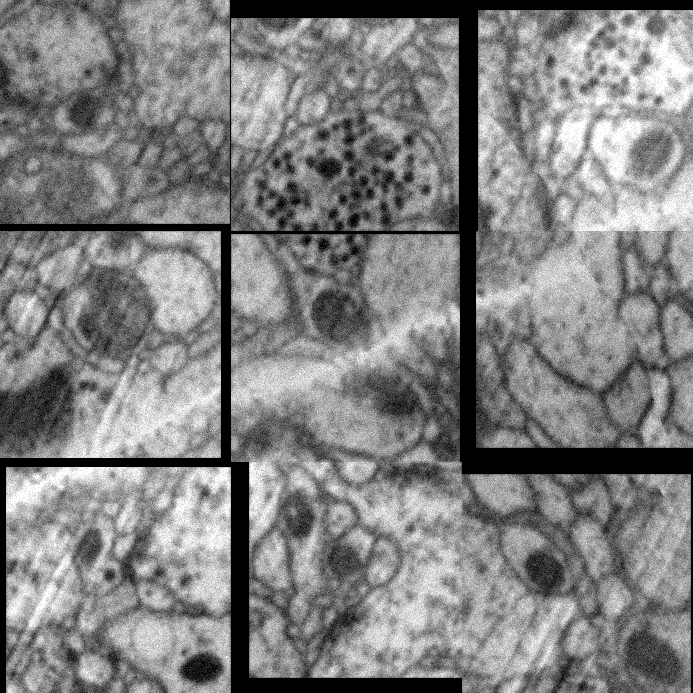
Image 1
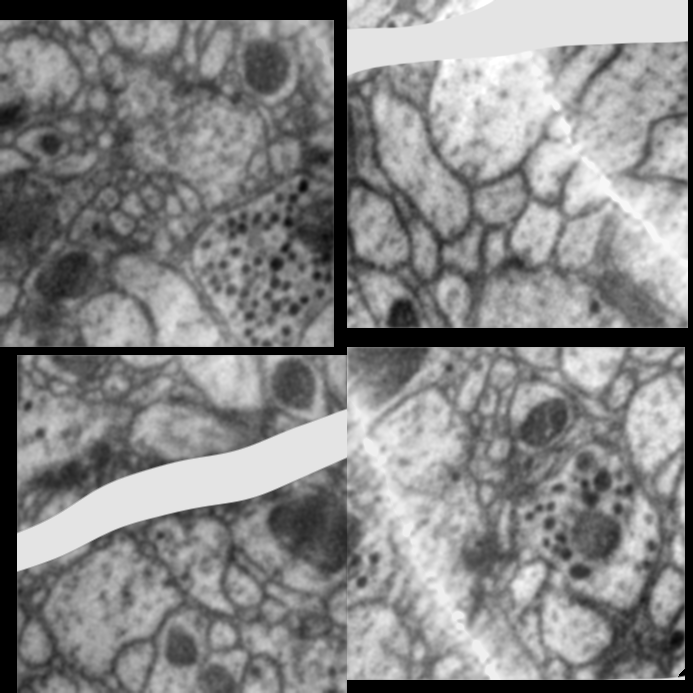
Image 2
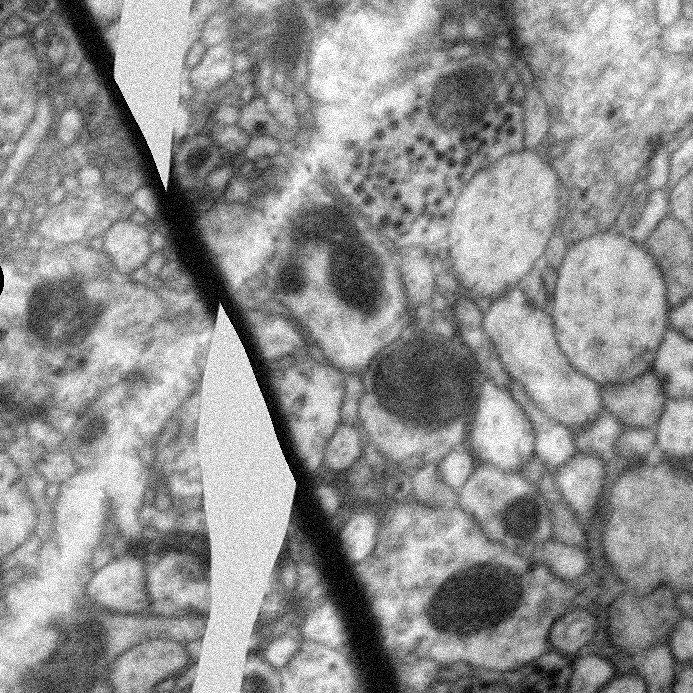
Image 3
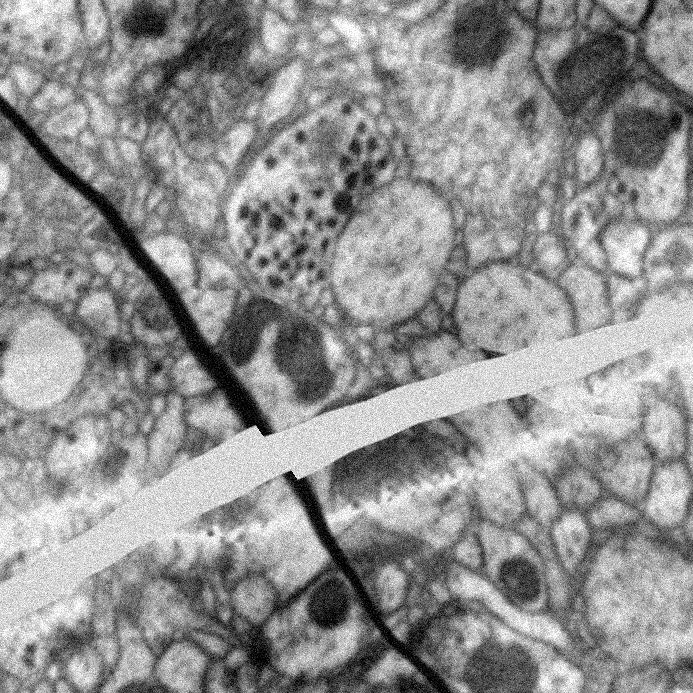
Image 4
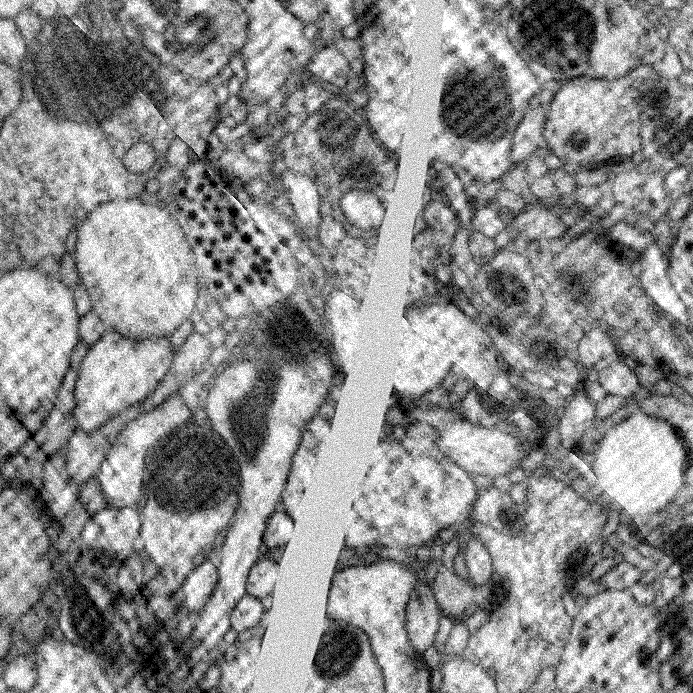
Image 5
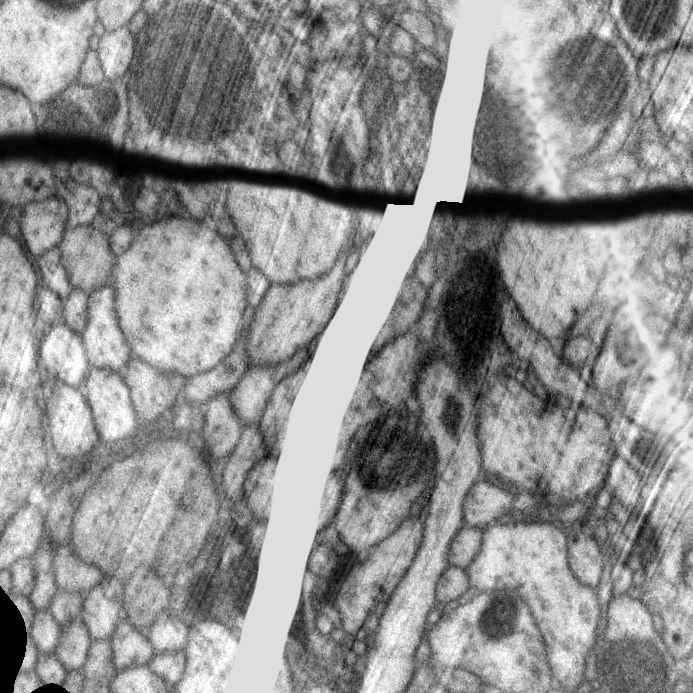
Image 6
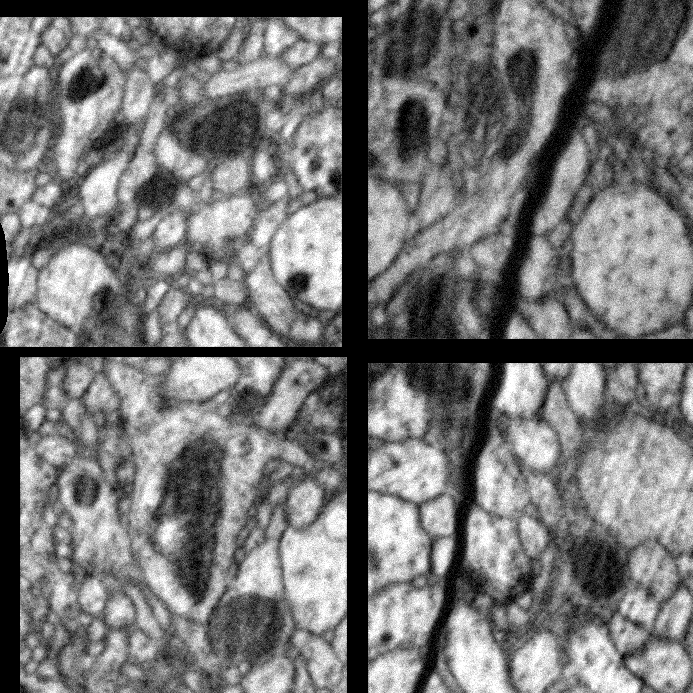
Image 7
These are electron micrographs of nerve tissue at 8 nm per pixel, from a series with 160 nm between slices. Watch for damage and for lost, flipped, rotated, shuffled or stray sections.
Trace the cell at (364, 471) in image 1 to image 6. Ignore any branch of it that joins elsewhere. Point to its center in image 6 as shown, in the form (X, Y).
(485, 504)

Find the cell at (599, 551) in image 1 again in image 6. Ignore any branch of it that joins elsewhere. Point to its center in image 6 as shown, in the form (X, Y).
(222, 427)

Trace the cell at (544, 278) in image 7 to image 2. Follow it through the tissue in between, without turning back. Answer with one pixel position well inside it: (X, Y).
(403, 147)

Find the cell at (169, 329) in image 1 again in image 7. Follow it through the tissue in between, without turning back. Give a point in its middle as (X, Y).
(324, 255)

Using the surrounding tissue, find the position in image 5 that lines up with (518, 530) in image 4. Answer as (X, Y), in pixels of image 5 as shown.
(96, 521)

